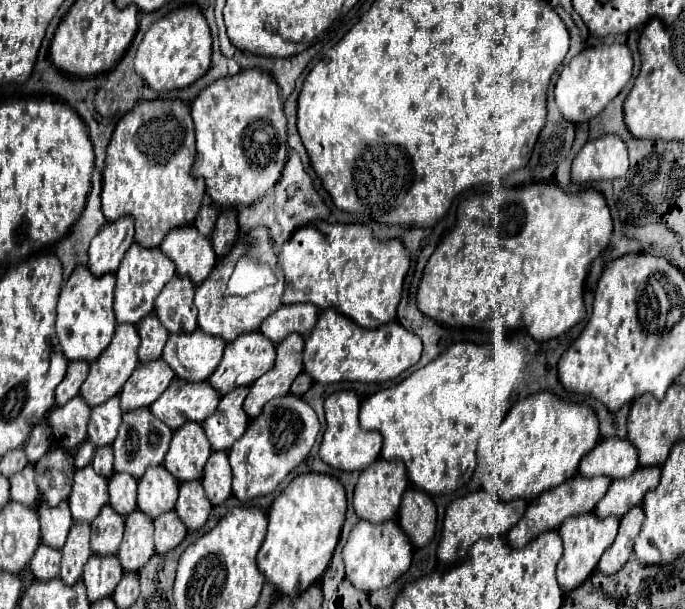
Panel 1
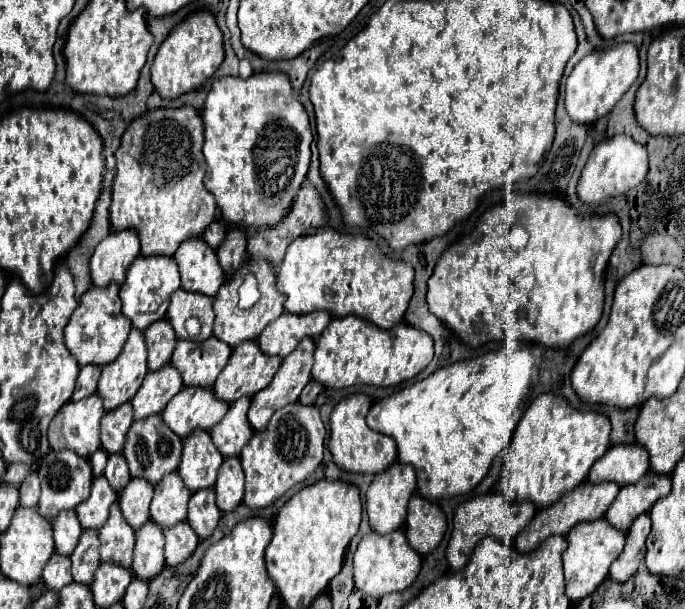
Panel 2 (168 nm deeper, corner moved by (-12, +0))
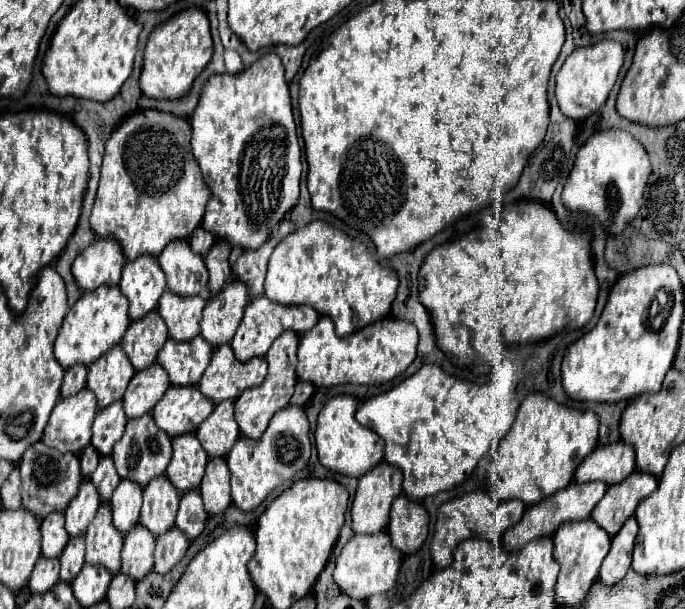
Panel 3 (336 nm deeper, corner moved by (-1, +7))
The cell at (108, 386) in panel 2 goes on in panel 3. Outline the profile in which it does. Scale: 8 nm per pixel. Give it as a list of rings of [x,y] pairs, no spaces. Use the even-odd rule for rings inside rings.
[[[121,345],[107,351],[101,359],[89,365],[87,389],[91,389],[97,397],[99,409],[105,409],[113,401],[123,399],[123,393],[135,375],[133,365],[129,363]]]

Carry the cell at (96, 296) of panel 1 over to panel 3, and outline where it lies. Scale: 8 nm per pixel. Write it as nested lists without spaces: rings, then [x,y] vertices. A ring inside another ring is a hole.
[[[99,287],[93,293],[81,295],[81,299],[73,305],[73,309],[69,309],[69,313],[65,315],[65,321],[57,335],[57,341],[55,341],[57,363],[63,369],[69,369],[73,363],[91,365],[111,347],[119,345],[131,323],[127,309],[129,309],[129,303],[121,295],[119,287]]]

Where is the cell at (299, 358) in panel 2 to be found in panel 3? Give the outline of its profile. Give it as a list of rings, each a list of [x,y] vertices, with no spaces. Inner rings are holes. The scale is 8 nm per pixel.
[[[283,331],[273,345],[269,347],[269,351],[265,353],[265,359],[269,363],[269,373],[265,377],[265,381],[259,387],[253,387],[249,391],[243,391],[241,397],[235,401],[235,419],[239,423],[239,429],[245,437],[249,439],[259,439],[265,433],[265,427],[269,425],[269,419],[285,409],[285,405],[289,405],[289,399],[293,395],[295,383],[297,383],[297,375],[295,375],[295,365],[297,365],[297,345],[299,345],[299,337],[293,331]]]

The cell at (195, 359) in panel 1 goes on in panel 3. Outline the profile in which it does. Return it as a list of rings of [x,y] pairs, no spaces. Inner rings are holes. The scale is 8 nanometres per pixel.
[[[197,335],[195,339],[185,341],[185,343],[167,339],[167,343],[163,345],[163,349],[157,355],[157,363],[167,371],[171,385],[177,385],[177,387],[193,387],[193,385],[199,383],[201,375],[205,373],[209,361],[211,361],[211,355],[213,355],[213,345],[209,345],[201,335]]]

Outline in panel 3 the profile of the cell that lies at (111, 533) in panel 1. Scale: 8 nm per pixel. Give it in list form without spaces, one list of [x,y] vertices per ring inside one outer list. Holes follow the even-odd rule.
[[[101,503],[95,519],[89,523],[85,531],[85,541],[85,561],[89,565],[103,565],[109,573],[119,573],[123,535],[113,527],[109,503]]]

